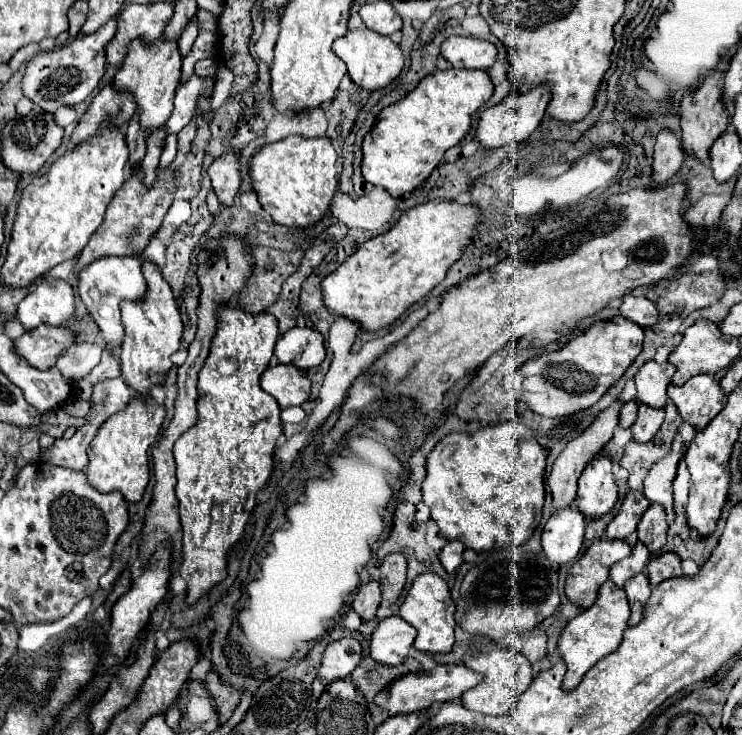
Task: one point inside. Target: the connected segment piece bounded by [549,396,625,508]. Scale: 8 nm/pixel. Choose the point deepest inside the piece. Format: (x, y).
(563, 479)

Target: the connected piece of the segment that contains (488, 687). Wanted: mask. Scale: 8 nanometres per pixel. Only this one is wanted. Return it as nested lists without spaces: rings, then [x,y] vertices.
[[[473,636],[469,642],[467,652],[463,654],[463,664],[467,668],[471,668],[477,674],[483,674],[483,680],[463,692],[461,700],[465,702],[465,708],[473,710],[473,712],[481,712],[481,714],[507,714],[509,710],[513,710],[521,698],[521,694],[529,688],[531,680],[533,680],[533,670],[531,670],[531,662],[521,654],[515,652],[511,648],[503,648],[497,642],[489,640],[489,638],[481,638],[481,636]]]

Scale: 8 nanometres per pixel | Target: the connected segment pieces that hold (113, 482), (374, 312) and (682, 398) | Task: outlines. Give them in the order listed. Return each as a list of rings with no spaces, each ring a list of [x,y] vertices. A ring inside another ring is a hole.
[[[133,398],[131,404],[107,418],[89,444],[89,466],[85,470],[89,484],[99,492],[121,492],[127,502],[139,502],[149,482],[149,446],[155,442],[165,408],[153,398]]]
[[[435,200],[409,208],[401,214],[399,222],[389,232],[361,244],[337,270],[323,278],[321,296],[325,308],[335,316],[343,316],[359,324],[363,332],[377,332],[391,326],[411,304],[425,298],[445,278],[447,268],[461,256],[463,248],[471,242],[475,224],[479,224],[479,210],[471,204]]]
[[[711,374],[695,376],[683,386],[671,384],[667,394],[677,406],[681,418],[693,424],[697,430],[705,428],[715,418],[715,414],[721,412],[725,396],[719,388],[719,382]]]

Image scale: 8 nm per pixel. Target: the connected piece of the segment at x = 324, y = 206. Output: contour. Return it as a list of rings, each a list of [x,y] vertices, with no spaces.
[[[289,136],[265,144],[249,158],[249,176],[263,210],[275,224],[289,228],[307,228],[317,224],[331,206],[337,192],[337,152],[329,138]]]

